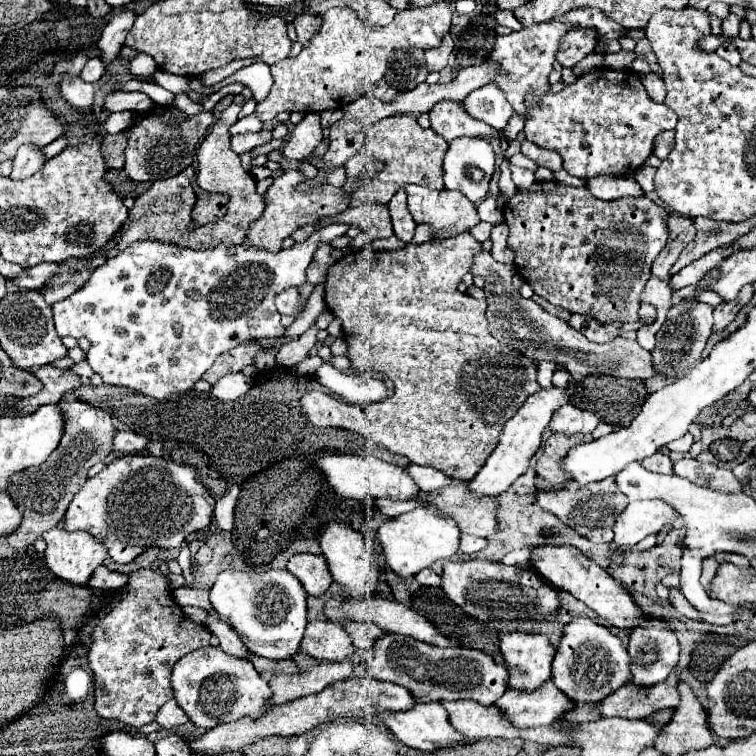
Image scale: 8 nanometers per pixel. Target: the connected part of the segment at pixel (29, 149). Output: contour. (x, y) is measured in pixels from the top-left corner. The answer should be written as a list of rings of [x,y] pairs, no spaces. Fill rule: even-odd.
[[[22,145],[14,157],[14,171],[10,173],[12,179],[26,179],[34,175],[46,163],[44,147],[38,149],[36,145]]]

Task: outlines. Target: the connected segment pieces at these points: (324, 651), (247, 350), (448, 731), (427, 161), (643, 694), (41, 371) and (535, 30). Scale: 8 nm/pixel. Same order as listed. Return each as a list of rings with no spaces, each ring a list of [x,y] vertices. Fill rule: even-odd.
[[[324,619],[308,621],[300,653],[322,661],[342,661],[354,653],[354,647],[350,637],[338,623]]]
[[[248,341],[248,343],[242,343],[238,345],[238,349],[232,349],[228,353],[222,353],[216,363],[208,369],[206,375],[202,375],[202,381],[214,385],[220,377],[228,375],[228,373],[234,373],[234,371],[240,371],[244,365],[250,365],[252,359],[256,357],[258,351],[262,351],[264,347],[258,345],[256,341]]]
[[[416,703],[408,711],[382,711],[378,713],[378,721],[388,727],[404,745],[414,747],[424,753],[432,753],[442,747],[458,747],[460,743],[466,743],[468,739],[454,731],[454,727],[448,721],[448,713],[440,703]]]
[[[394,115],[386,117],[370,127],[366,133],[366,141],[362,149],[346,161],[346,175],[350,177],[346,181],[346,191],[350,193],[350,207],[366,205],[366,203],[382,203],[388,205],[388,201],[394,197],[394,193],[408,183],[424,185],[430,189],[444,189],[444,179],[442,179],[442,157],[446,155],[448,143],[438,137],[438,133],[432,133],[432,129],[424,129],[418,125],[414,117],[406,115]],[[384,161],[386,167],[384,171],[376,175],[366,175],[358,179],[358,175],[366,169],[370,169],[374,163]]]
[[[676,667],[664,683],[652,685],[650,689],[638,689],[634,685],[624,685],[596,707],[604,717],[626,717],[626,719],[646,719],[658,709],[678,707],[680,693],[680,667]]]
[[[44,365],[44,367],[38,367],[38,369],[30,369],[30,371],[44,383],[44,391],[34,395],[34,397],[20,399],[7,408],[22,409],[26,413],[32,413],[40,405],[58,403],[62,393],[82,385],[82,377],[76,375],[74,371],[68,371],[68,369],[56,369],[52,365]]]
[[[586,7],[586,9],[572,9],[570,13],[566,13],[566,17],[556,17],[554,21],[546,21],[542,25],[532,25],[532,27],[514,31],[510,35],[497,36],[496,45],[494,45],[492,53],[488,55],[490,61],[502,63],[502,73],[494,79],[494,83],[498,83],[502,87],[502,91],[506,93],[506,99],[512,103],[512,107],[518,115],[526,117],[524,95],[530,89],[536,89],[536,95],[542,95],[546,91],[548,75],[552,71],[552,63],[556,61],[556,53],[562,45],[562,39],[568,31],[572,31],[576,27],[594,29],[600,37],[610,37],[610,39],[620,39],[624,35],[624,29],[616,21],[610,21],[610,17],[606,17],[600,9]]]

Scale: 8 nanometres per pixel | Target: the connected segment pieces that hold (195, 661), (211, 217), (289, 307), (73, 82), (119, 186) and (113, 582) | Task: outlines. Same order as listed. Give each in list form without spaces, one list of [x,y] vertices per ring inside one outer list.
[[[208,645],[206,649],[196,649],[176,661],[172,669],[172,689],[174,699],[190,717],[196,727],[212,729],[222,723],[230,723],[242,717],[260,717],[270,705],[266,703],[272,695],[268,683],[256,673],[250,661],[230,657],[220,647]]]
[[[194,187],[194,191],[196,191],[196,197],[198,197],[198,201],[192,209],[194,227],[218,221],[220,217],[226,215],[228,197],[224,197],[220,193],[206,193],[204,189],[198,189],[198,187]]]
[[[288,287],[286,291],[278,293],[278,297],[274,299],[274,303],[276,303],[276,309],[278,309],[282,315],[292,315],[292,317],[296,317],[298,299],[300,299],[298,287]]]
[[[66,77],[66,81],[62,81],[60,85],[64,99],[80,113],[88,113],[92,111],[92,103],[94,103],[94,85],[82,81],[80,77]]]
[[[108,169],[106,173],[106,181],[112,183],[114,191],[120,195],[120,197],[140,197],[142,193],[146,193],[146,189],[150,189],[152,183],[136,183],[136,181],[130,181],[130,177],[126,175],[124,169]]]
[[[100,565],[94,573],[92,573],[92,579],[90,579],[90,587],[96,587],[96,589],[120,589],[124,587],[128,581],[128,575],[126,573],[118,573],[118,571],[110,571],[106,565]]]

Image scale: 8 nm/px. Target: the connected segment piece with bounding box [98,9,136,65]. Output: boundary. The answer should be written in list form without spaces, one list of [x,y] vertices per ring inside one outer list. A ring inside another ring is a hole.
[[[118,9],[112,15],[112,19],[108,21],[108,25],[104,27],[102,37],[98,41],[98,47],[102,49],[100,57],[104,59],[106,65],[120,53],[120,49],[124,45],[124,39],[128,35],[128,31],[132,29],[134,21],[136,21],[136,13],[134,11],[130,11],[130,9]]]

